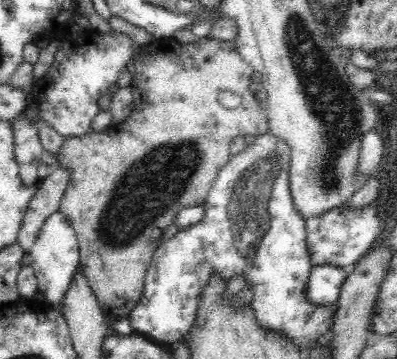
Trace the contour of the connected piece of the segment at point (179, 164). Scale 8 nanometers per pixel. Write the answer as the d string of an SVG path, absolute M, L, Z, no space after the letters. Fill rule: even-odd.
M169 36L161 40L153 40L148 45L140 47L133 64L135 73L130 84L132 88L133 110L130 117L123 122L111 125L100 133L91 130L88 133L84 133L84 135L78 135L78 137L66 137L62 141L62 145L60 145L60 151L58 151L57 156L60 168L64 168L64 170L70 172L68 187L64 189L59 210L60 213L63 213L70 220L72 227L75 229L77 240L79 241L80 269L82 269L82 274L84 274L88 285L101 305L101 310L108 323L110 321L116 321L120 317L128 318L130 311L138 305L142 297L145 275L151 264L153 253L161 244L161 238L163 237L162 231L168 225L172 224L174 215L181 209L204 205L212 181L214 181L220 169L230 160L230 141L234 137L245 135L259 136L268 131L264 105L258 105L258 100L248 90L248 85L253 82L252 74L254 71L252 66L248 65L248 62L240 55L235 40L222 41L214 37L201 37L197 41L187 44L179 42L173 36ZM228 91L232 95L238 95L239 106L226 107L224 103L228 101Z

